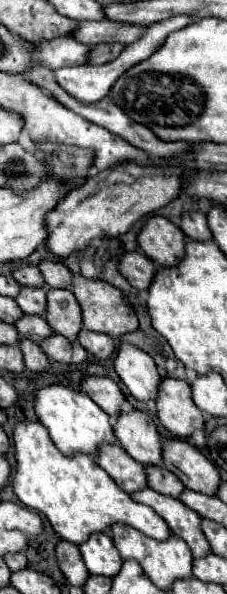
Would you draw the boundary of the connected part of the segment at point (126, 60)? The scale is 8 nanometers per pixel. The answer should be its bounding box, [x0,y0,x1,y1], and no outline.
[54,17,190,103]

